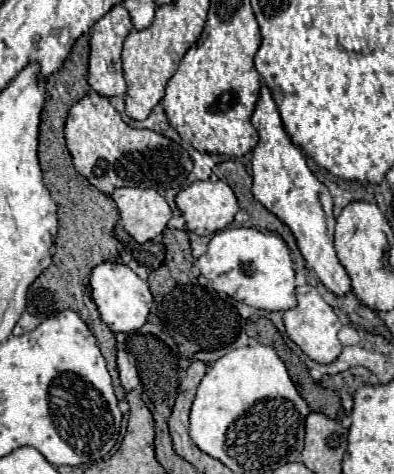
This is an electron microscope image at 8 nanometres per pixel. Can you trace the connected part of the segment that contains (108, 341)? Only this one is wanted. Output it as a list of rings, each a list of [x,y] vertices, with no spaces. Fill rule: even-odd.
[[[82,35],[74,43],[64,65],[46,79],[48,97],[46,97],[46,105],[42,109],[38,157],[40,157],[42,173],[44,173],[44,185],[50,191],[54,203],[58,205],[58,237],[56,237],[54,263],[30,285],[28,311],[40,319],[52,317],[64,309],[72,309],[78,313],[90,327],[90,331],[98,337],[98,345],[102,349],[102,355],[106,357],[116,397],[118,397],[118,401],[122,401],[126,397],[126,391],[120,383],[118,369],[116,369],[116,339],[114,339],[114,333],[108,329],[108,325],[100,319],[100,313],[98,313],[97,306],[92,299],[88,280],[90,271],[96,265],[100,265],[104,261],[128,265],[132,260],[132,254],[114,235],[114,225],[120,219],[116,203],[112,201],[112,197],[100,193],[94,185],[90,185],[86,177],[80,177],[80,173],[76,173],[76,169],[72,165],[72,157],[64,145],[66,143],[64,141],[64,123],[66,123],[68,109],[81,98],[86,97],[88,89],[90,89],[86,77],[88,77],[88,37]],[[70,275],[74,277],[76,283],[70,283],[72,281]]]

